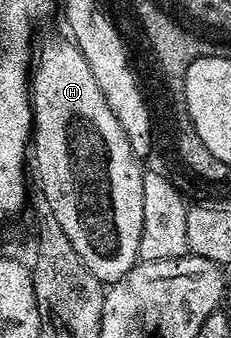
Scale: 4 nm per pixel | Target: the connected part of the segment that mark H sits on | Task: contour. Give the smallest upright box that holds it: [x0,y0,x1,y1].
[31,38,145,285]

